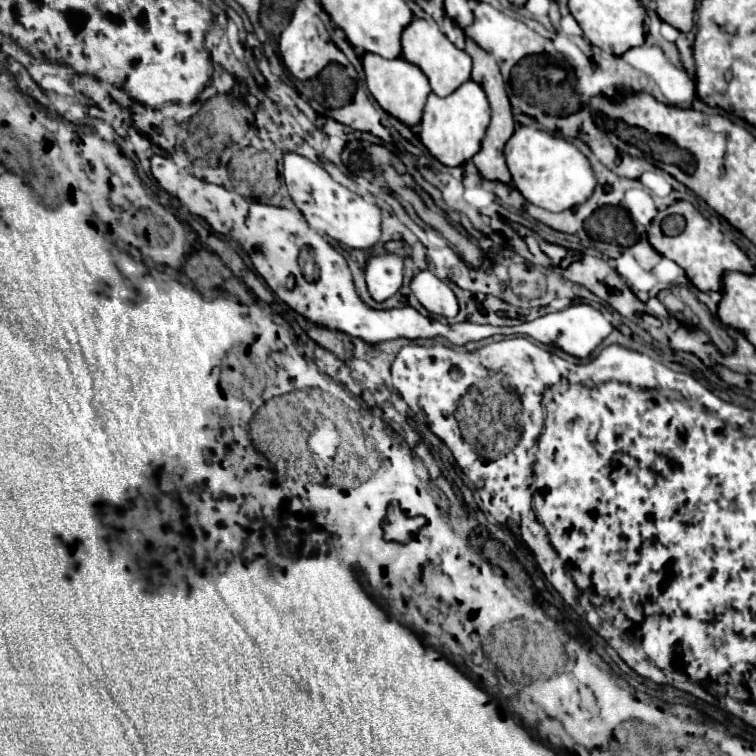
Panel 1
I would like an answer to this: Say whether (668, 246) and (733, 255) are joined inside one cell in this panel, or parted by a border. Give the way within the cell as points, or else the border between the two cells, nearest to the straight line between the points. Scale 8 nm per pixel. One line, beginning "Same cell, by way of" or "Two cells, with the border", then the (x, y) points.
Same cell, by way of (701, 243)

